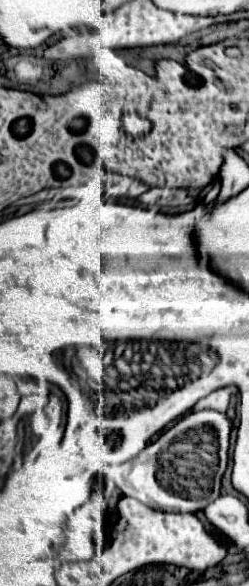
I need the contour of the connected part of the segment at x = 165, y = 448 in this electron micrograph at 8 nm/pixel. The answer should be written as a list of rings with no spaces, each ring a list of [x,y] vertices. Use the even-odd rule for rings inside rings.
[[[204,409],[186,413],[176,425],[146,445],[132,461],[122,463],[114,473],[114,483],[126,497],[134,497],[152,509],[170,513],[202,511],[220,495],[220,481],[228,465],[232,421],[226,413]],[[176,439],[176,449],[174,449]]]

